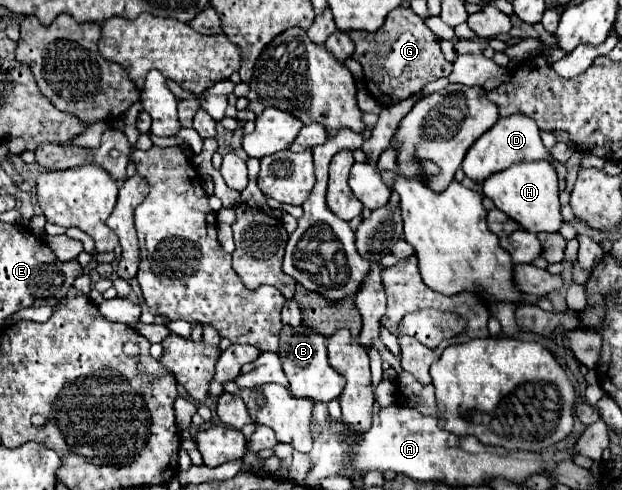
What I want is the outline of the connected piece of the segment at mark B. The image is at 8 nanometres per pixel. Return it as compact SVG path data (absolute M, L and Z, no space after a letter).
M299 325L299 329L285 327L281 331L281 337L279 337L279 353L277 355L283 361L285 375L291 383L289 391L293 393L293 397L307 397L307 399L313 399L313 401L329 403L331 399L337 399L341 395L343 385L345 385L343 375L339 375L329 365L327 341L325 341L325 337L317 335L313 329L309 329L305 325Z

